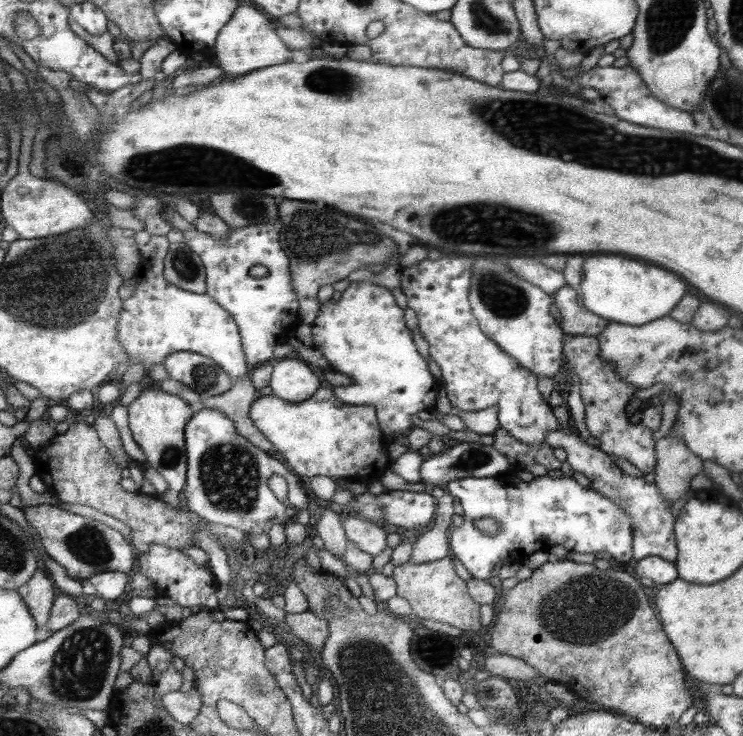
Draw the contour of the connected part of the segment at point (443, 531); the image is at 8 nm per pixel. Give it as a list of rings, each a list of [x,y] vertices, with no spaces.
[[[445,492],[437,500],[435,508],[435,520],[431,522],[431,528],[427,534],[419,536],[419,540],[413,542],[413,552],[409,558],[409,564],[427,564],[427,562],[439,562],[449,556],[449,544],[447,544],[447,534],[449,534],[449,522],[453,516],[453,494]]]

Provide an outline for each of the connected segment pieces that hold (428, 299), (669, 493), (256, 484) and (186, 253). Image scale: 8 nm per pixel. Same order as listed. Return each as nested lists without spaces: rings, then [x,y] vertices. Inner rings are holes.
[[[445,256],[445,258],[439,258],[439,260],[421,260],[419,264],[413,264],[409,268],[399,268],[399,288],[403,292],[403,296],[407,298],[407,306],[411,310],[415,310],[417,314],[417,324],[419,324],[419,332],[423,334],[423,338],[427,340],[429,344],[429,356],[433,362],[437,362],[439,370],[441,370],[441,388],[445,388],[445,396],[449,398],[449,404],[459,408],[459,410],[469,410],[469,412],[477,412],[477,410],[485,410],[485,408],[495,408],[497,410],[497,422],[499,422],[499,428],[507,430],[513,438],[517,438],[519,442],[523,444],[541,444],[543,438],[547,438],[547,432],[553,432],[557,430],[557,420],[553,422],[553,412],[551,408],[543,402],[543,394],[537,392],[539,390],[539,380],[535,380],[535,374],[527,368],[523,368],[515,358],[511,358],[507,352],[503,352],[495,340],[491,340],[479,326],[479,320],[473,316],[473,310],[471,310],[471,304],[469,304],[469,270],[465,270],[467,266],[471,266],[471,260],[469,258],[453,258],[453,256]]]
[[[673,428],[663,440],[655,442],[655,458],[655,484],[667,502],[677,502],[691,486],[691,480],[703,472],[703,460],[687,448]]]
[[[203,408],[191,418],[187,426],[187,454],[189,454],[189,480],[187,504],[195,518],[209,522],[217,530],[239,528],[245,532],[247,542],[261,534],[269,536],[271,526],[287,526],[297,512],[307,512],[309,498],[301,488],[301,476],[287,468],[287,462],[271,456],[263,448],[245,438],[237,424],[219,408]],[[279,474],[287,480],[289,494],[281,502],[269,488],[269,478]]]
[[[185,242],[185,244],[171,244],[171,252],[167,256],[165,264],[165,276],[171,284],[195,292],[195,294],[207,294],[207,270],[203,264],[203,258]]]

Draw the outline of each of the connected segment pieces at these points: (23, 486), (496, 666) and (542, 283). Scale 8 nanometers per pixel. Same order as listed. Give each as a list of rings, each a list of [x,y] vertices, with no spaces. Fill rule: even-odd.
[[[15,442],[15,446],[11,448],[11,454],[9,454],[9,456],[11,456],[13,460],[17,460],[17,466],[19,466],[19,480],[17,480],[15,488],[17,488],[19,496],[21,496],[21,500],[27,502],[25,508],[29,508],[29,506],[39,506],[39,504],[41,504],[41,502],[39,502],[41,496],[39,496],[37,492],[33,492],[31,486],[29,486],[29,480],[33,480],[33,478],[37,476],[35,458],[33,458],[33,456],[27,456],[25,450],[23,450],[23,446],[21,446],[19,442]]]
[[[491,656],[485,658],[483,668],[491,674],[491,678],[515,678],[515,680],[535,680],[541,678],[541,674],[531,668],[525,660],[511,658],[511,656]]]
[[[513,258],[507,262],[507,266],[513,274],[531,282],[533,286],[543,288],[549,296],[553,296],[557,290],[567,286],[561,270],[551,270],[551,268],[543,266],[537,258]]]

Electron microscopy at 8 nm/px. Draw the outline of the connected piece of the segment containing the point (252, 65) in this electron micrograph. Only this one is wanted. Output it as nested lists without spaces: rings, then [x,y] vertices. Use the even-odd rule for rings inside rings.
[[[241,4],[241,8],[235,12],[233,20],[227,22],[227,28],[223,28],[223,34],[219,36],[217,48],[215,48],[217,62],[225,70],[225,80],[241,78],[241,76],[251,74],[261,68],[293,62],[293,52],[287,48],[287,44],[281,40],[281,36],[273,30],[271,22],[273,22],[273,18],[267,12]]]

